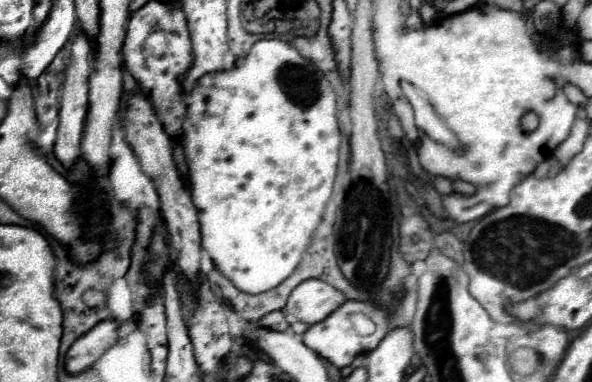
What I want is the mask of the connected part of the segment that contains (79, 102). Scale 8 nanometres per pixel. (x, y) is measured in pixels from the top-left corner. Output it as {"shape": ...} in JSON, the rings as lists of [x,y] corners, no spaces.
{"shape":[[[78,31],[74,43],[72,43],[72,57],[64,71],[64,83],[62,83],[62,99],[60,99],[60,111],[58,111],[58,135],[54,143],[54,155],[56,159],[70,169],[80,159],[80,139],[84,129],[84,120],[88,109],[88,90],[90,67],[92,67],[92,41],[84,31]]]}

